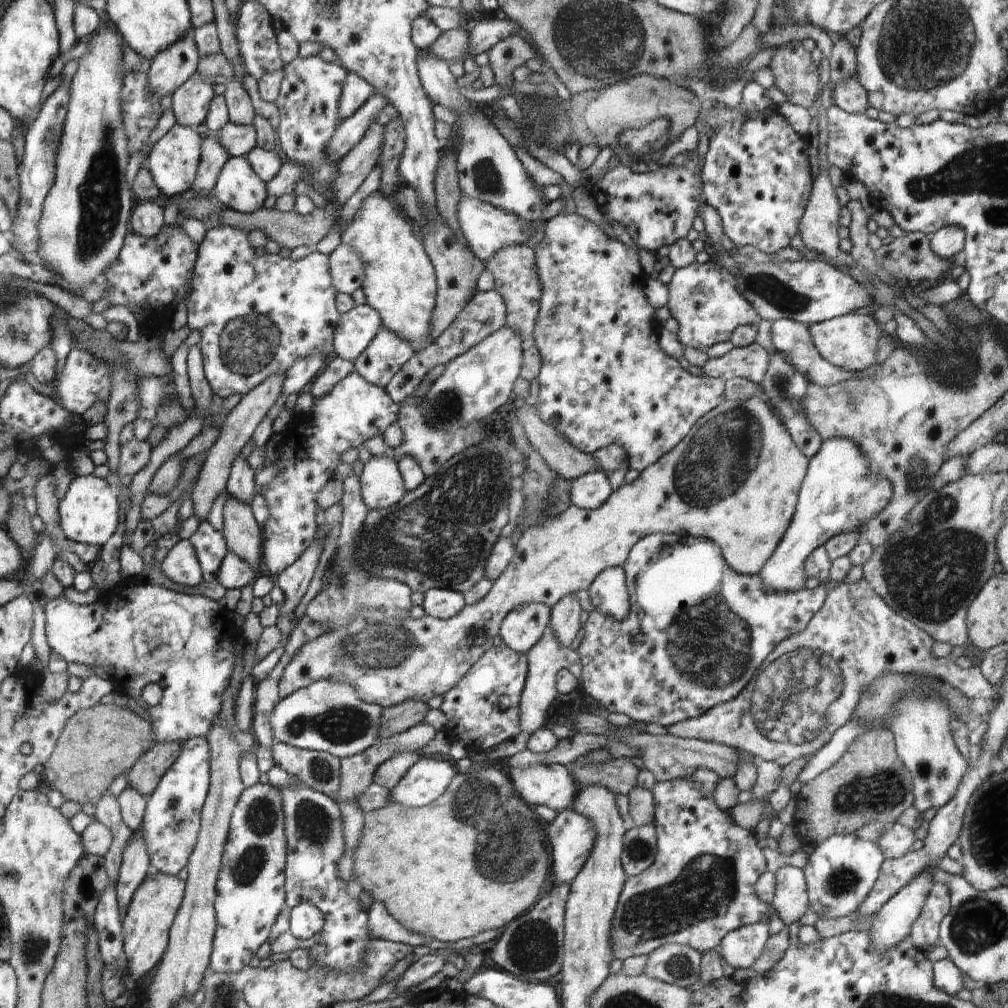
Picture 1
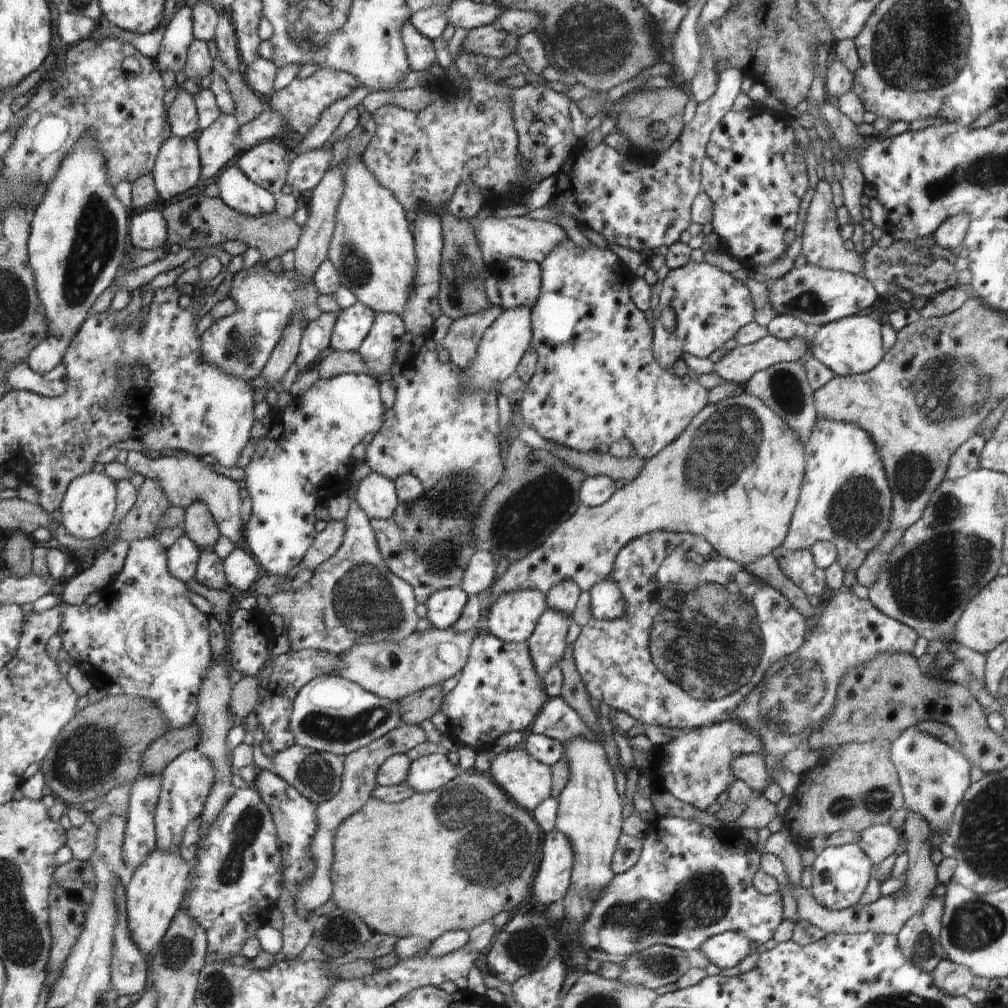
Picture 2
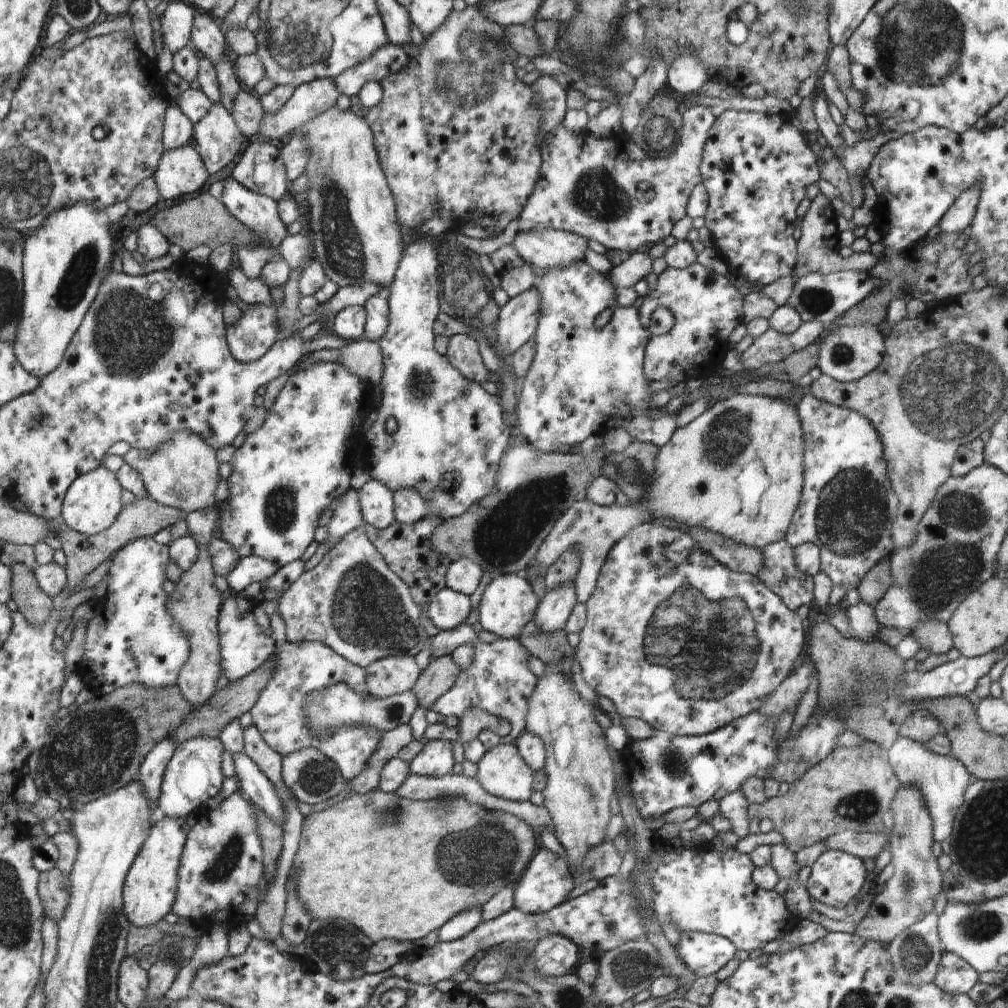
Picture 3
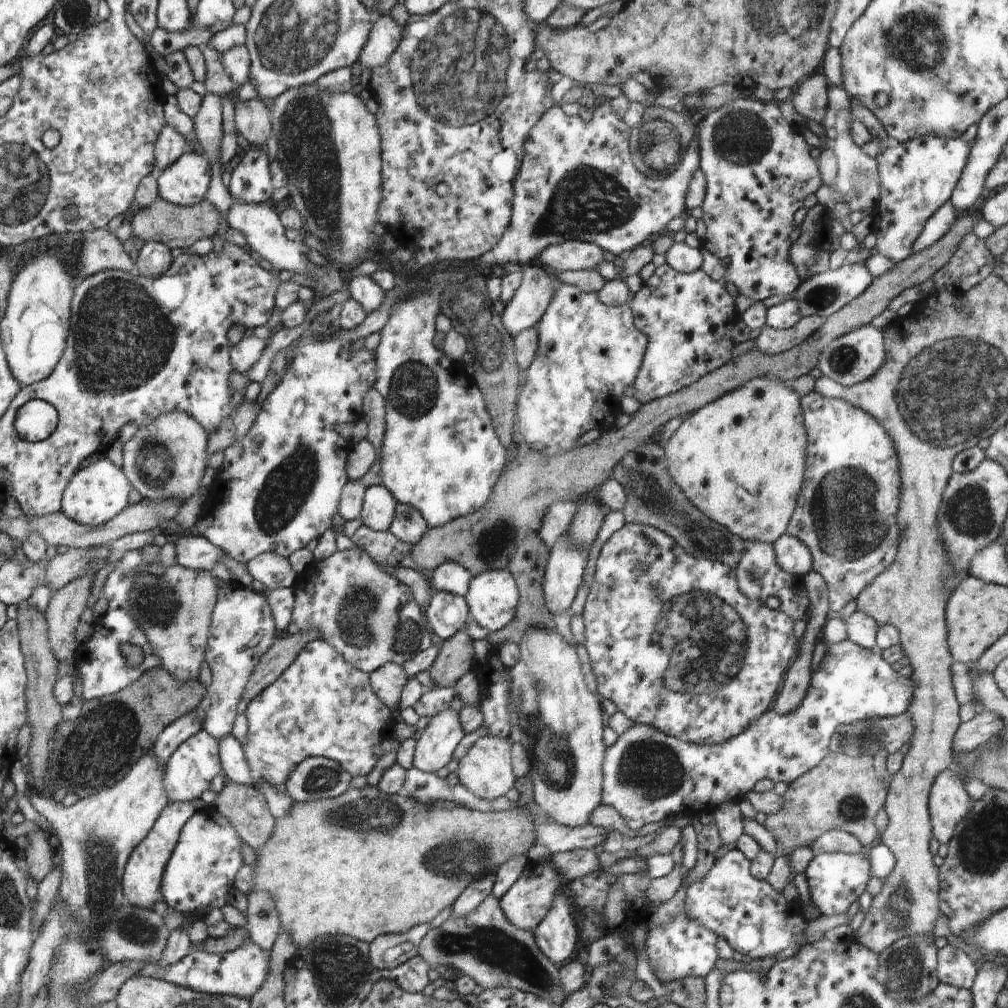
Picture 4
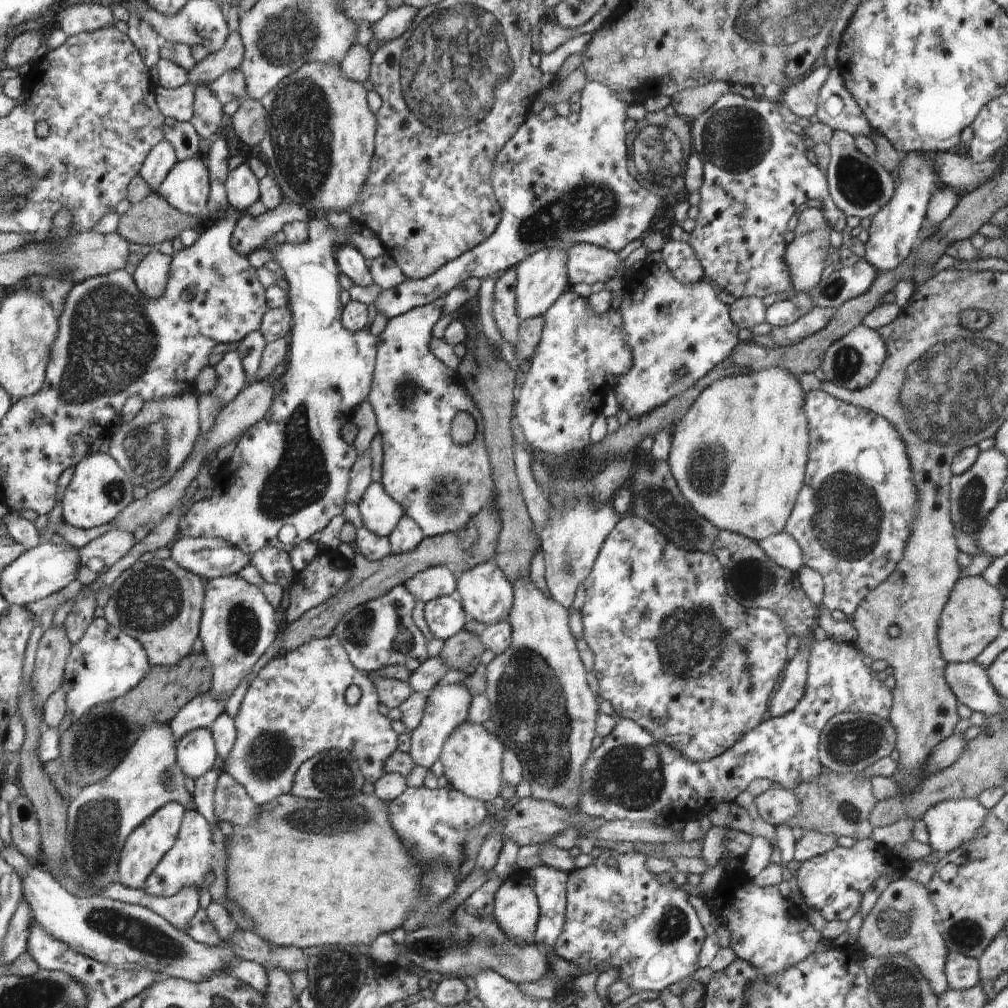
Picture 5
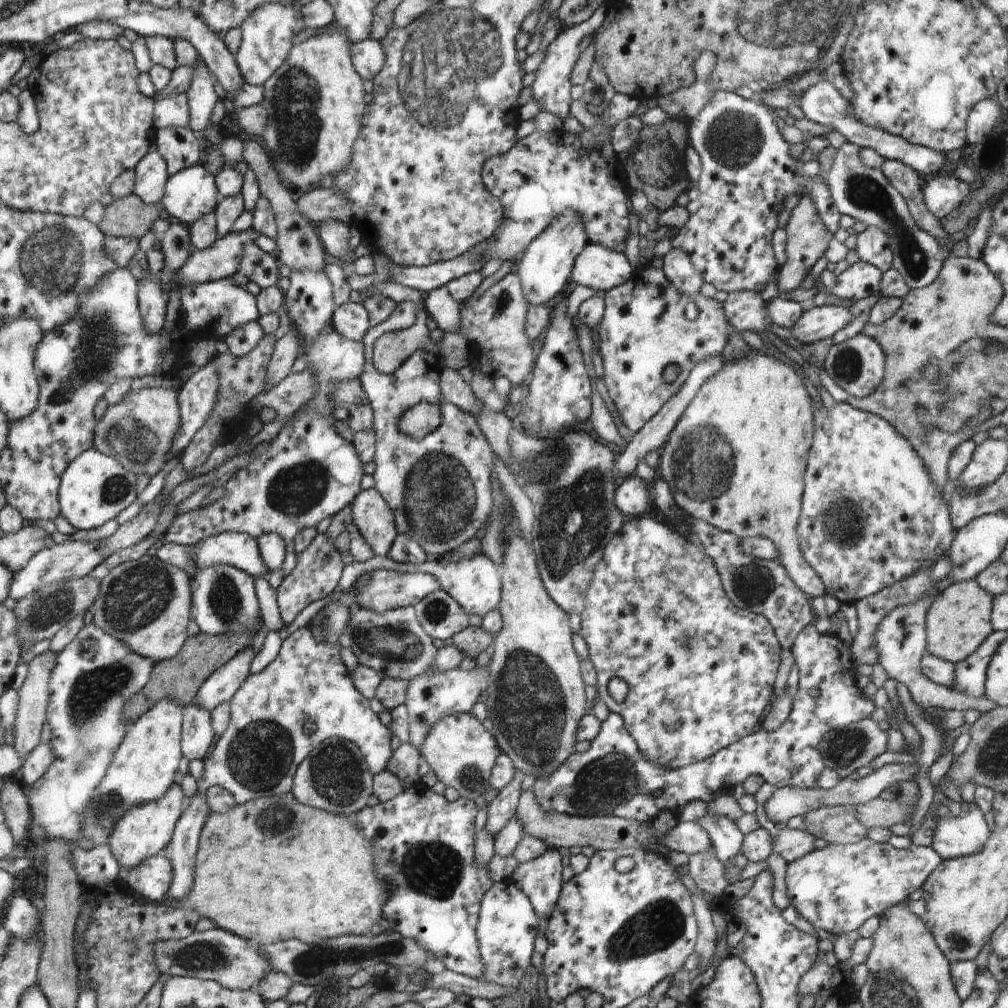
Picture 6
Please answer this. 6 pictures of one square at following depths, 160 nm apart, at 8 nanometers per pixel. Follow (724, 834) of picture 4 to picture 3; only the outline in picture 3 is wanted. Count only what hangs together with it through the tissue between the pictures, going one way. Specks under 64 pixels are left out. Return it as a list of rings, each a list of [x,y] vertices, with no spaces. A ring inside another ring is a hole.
[[[741,789],[719,800],[719,813],[726,818],[728,825],[731,825],[731,831],[734,832],[739,839],[744,838],[750,832],[748,829],[748,805],[749,802],[746,800]]]

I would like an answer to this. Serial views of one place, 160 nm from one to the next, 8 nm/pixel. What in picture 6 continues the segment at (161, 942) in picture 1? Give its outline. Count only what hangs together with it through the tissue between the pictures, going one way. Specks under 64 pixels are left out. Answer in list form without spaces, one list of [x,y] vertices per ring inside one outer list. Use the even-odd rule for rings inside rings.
[[[174,783],[162,798],[157,801],[146,801],[142,805],[134,805],[128,813],[124,814],[124,817],[116,824],[108,842],[108,846],[120,867],[132,868],[140,865],[148,857],[158,855],[166,849],[172,840],[177,822],[182,818],[183,796],[184,793],[180,790],[180,785]]]

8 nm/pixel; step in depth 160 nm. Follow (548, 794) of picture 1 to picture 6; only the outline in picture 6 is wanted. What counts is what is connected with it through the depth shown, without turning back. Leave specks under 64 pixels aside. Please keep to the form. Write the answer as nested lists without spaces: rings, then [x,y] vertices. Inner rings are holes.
[[[471,712],[449,714],[433,726],[424,748],[419,748],[419,753],[436,774],[437,780],[444,782],[446,787],[452,786],[461,797],[473,800],[492,789],[492,772],[500,758],[497,739],[492,738],[492,735],[486,732],[486,728]]]

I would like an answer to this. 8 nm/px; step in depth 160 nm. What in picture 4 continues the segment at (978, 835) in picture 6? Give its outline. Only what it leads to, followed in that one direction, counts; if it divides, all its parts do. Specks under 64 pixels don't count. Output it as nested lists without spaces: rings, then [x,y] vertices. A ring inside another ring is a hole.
[[[948,766],[938,774],[929,793],[932,835],[940,845],[947,844],[956,824],[970,812],[970,796],[956,768]]]

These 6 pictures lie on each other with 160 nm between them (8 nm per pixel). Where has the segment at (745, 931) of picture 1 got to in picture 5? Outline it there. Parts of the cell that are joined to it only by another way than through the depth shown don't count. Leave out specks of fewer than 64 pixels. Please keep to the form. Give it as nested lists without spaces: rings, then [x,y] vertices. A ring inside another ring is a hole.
[[[604,849],[588,866],[570,871],[569,904],[566,910],[564,934],[560,936],[560,940],[556,942],[556,945],[553,946],[553,950],[551,951],[554,952],[556,956],[568,962],[573,962],[584,975],[596,970],[602,973],[608,968],[619,968],[619,980],[625,982],[634,993],[642,992],[642,990],[646,990],[646,992],[661,992],[671,984],[676,984],[679,980],[688,978],[694,971],[698,970],[696,962],[698,962],[698,953],[700,952],[702,942],[704,942],[704,930],[702,930],[702,926],[700,926],[700,920],[698,920],[698,916],[696,916],[696,910],[694,910],[694,908],[690,906],[690,902],[688,902],[688,893],[684,892],[682,888],[678,888],[678,885],[674,883],[674,881],[661,875],[651,873],[648,867],[646,867],[646,859],[647,856],[644,853],[639,853],[636,850],[618,853],[618,851],[614,849]],[[608,858],[614,858],[614,860],[616,860],[616,866],[608,866],[608,864],[606,864]]]

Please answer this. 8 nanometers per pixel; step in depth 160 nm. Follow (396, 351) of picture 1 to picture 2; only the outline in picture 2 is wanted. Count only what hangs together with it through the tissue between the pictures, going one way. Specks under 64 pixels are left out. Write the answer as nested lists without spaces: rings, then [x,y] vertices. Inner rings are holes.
[[[376,312],[373,328],[357,350],[372,376],[382,378],[396,372],[395,352],[404,329],[403,320],[397,314]]]

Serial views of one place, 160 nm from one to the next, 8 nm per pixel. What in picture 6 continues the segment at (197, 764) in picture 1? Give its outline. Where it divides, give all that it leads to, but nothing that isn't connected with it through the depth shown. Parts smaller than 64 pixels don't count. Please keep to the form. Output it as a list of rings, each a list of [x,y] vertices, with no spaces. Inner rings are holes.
[[[186,705],[185,722],[182,729],[182,750],[189,761],[194,758],[204,760],[212,752],[212,744],[214,744],[214,731],[212,730],[213,721],[211,712],[202,705]]]

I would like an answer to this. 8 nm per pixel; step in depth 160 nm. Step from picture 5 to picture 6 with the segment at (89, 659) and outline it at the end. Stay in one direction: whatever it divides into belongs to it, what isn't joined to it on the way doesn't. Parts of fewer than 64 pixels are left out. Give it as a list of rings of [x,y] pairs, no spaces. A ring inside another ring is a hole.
[[[94,623],[85,624],[80,632],[74,637],[72,642],[69,642],[58,654],[55,662],[55,667],[52,669],[49,678],[49,691],[47,702],[47,716],[45,718],[45,725],[48,725],[50,729],[50,740],[48,744],[51,746],[54,754],[53,761],[49,764],[45,773],[29,788],[27,788],[27,794],[29,798],[29,806],[32,812],[32,826],[29,830],[29,840],[26,840],[26,844],[32,842],[36,846],[37,840],[41,839],[63,839],[69,841],[70,844],[77,842],[82,838],[81,826],[85,825],[85,812],[89,808],[89,802],[92,801],[93,794],[96,793],[97,786],[101,785],[104,781],[105,774],[109,770],[109,766],[112,765],[114,753],[120,746],[122,740],[125,738],[125,734],[128,733],[129,726],[132,725],[127,721],[125,716],[125,704],[136,694],[140,693],[142,688],[149,682],[149,678],[152,676],[153,669],[156,667],[156,662],[150,657],[143,657],[137,652],[132,650],[128,645],[121,640],[114,638],[114,635],[109,635],[102,628],[97,627]],[[84,640],[94,640],[96,642],[96,656],[91,660],[86,660],[82,654],[80,654],[80,642]]]

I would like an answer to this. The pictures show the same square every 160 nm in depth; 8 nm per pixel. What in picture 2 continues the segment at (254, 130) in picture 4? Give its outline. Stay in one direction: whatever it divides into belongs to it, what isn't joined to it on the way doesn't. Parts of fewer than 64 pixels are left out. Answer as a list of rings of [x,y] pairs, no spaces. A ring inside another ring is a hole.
[[[219,56],[213,60],[213,70],[224,77],[234,101],[234,118],[240,125],[256,120],[266,106],[266,100],[257,95],[244,79],[243,71],[229,71]]]

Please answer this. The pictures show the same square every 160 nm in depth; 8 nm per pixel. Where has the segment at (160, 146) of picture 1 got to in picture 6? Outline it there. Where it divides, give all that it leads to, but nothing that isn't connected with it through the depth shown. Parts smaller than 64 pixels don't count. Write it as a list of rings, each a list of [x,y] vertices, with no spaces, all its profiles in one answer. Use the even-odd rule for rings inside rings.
[[[201,164],[174,173],[165,184],[160,205],[182,225],[194,224],[214,211],[218,202],[214,177]]]

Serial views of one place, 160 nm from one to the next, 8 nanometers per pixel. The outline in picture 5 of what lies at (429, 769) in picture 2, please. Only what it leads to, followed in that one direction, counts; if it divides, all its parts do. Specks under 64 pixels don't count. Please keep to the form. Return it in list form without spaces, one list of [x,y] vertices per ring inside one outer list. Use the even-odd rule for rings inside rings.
[[[438,683],[429,693],[421,718],[421,724],[411,732],[410,756],[416,765],[423,766],[429,770],[430,766],[438,760],[438,754],[448,742],[449,738],[469,718],[469,709],[472,708],[472,692],[461,684],[440,684]]]

